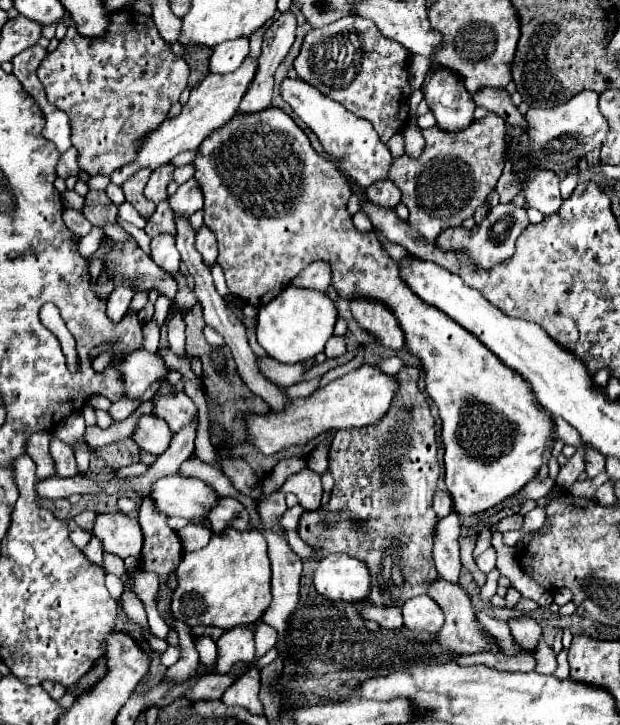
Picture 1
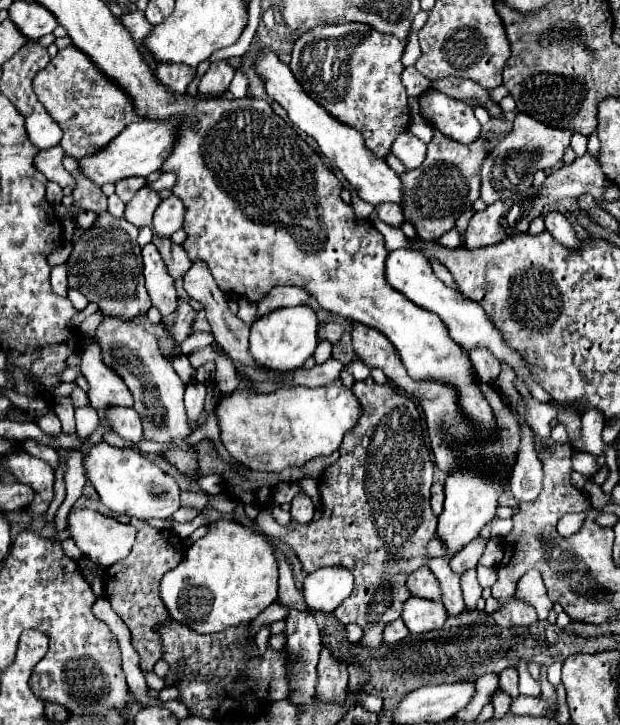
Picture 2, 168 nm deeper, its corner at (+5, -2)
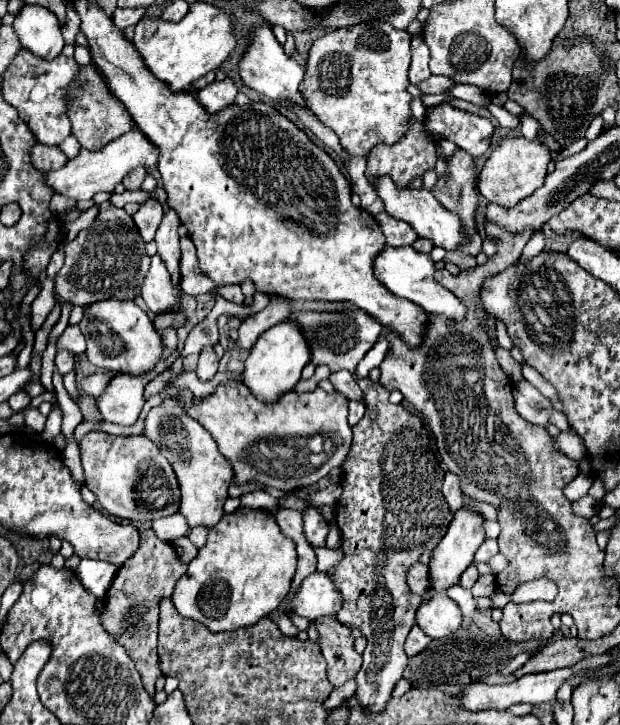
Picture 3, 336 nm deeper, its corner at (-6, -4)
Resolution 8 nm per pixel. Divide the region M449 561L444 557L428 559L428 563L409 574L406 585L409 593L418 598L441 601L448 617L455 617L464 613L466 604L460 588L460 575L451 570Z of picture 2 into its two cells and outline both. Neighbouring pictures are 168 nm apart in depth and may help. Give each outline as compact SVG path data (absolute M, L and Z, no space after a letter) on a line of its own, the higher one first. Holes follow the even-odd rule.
M437 557L428 559L429 569L438 580L441 590L441 603L447 609L448 617L464 613L466 604L460 588L460 575L453 572L449 565L450 559Z
M428 563L420 566L418 570L414 570L409 574L406 581L409 593L418 596L418 598L425 598L426 600L440 602L441 590L437 578L429 569Z

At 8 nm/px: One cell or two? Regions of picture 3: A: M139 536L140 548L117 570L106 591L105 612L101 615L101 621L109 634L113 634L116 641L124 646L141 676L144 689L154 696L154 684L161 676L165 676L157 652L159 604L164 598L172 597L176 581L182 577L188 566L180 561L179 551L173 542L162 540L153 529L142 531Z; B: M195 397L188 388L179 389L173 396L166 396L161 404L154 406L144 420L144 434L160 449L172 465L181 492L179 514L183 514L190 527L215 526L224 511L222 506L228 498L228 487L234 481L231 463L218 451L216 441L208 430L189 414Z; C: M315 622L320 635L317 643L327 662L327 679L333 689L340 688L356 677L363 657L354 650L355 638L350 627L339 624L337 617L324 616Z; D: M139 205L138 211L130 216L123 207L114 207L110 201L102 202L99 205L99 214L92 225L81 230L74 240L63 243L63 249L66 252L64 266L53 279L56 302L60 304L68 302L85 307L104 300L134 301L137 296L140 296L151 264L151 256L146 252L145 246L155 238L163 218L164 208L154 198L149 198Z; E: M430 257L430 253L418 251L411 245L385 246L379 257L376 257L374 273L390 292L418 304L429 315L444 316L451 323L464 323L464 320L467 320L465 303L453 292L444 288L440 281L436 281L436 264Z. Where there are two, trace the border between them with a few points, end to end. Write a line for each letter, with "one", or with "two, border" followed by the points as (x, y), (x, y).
A: one
B: one
C: one
D: two, border (133, 216), (132, 218), (139, 234), (146, 243)
E: one

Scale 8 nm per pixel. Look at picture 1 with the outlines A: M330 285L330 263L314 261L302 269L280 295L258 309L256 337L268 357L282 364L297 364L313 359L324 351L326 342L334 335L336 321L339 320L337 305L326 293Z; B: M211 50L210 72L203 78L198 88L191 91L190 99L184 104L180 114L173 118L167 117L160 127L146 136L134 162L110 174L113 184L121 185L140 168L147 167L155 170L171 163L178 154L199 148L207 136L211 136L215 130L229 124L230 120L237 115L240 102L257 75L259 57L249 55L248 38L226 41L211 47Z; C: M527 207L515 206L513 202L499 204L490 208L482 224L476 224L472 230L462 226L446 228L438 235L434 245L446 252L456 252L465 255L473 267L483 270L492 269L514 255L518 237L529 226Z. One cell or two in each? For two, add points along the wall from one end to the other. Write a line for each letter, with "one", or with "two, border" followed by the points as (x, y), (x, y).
A: two, border (291, 285), (308, 287), (325, 291)
B: two, border (249, 55), (232, 71), (223, 74), (210, 71)
C: one

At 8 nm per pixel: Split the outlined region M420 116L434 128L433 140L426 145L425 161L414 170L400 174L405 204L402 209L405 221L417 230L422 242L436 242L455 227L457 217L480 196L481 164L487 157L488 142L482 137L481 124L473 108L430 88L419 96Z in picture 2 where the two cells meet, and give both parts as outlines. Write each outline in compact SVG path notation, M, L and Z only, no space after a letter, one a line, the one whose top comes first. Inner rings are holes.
M433 88L420 94L418 100L420 116L427 120L434 131L439 131L445 134L446 138L463 145L480 138L482 126L475 118L471 106Z
M434 131L433 140L426 145L425 161L414 170L400 174L405 204L402 209L405 221L417 230L422 242L436 242L455 227L457 217L471 206L480 196L481 164L487 157L488 142L482 137L463 145L446 138L445 134Z

